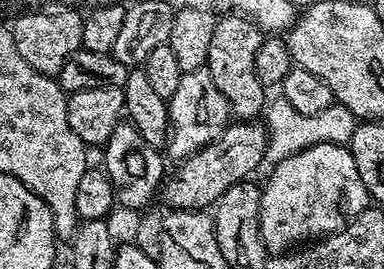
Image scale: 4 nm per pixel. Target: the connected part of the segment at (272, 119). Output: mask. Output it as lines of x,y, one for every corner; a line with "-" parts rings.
283,97
270,102
263,112
263,122
269,133
269,145
265,150
263,161
259,161
257,171
268,173
280,165
284,159
292,155
298,155
303,149
307,149
316,143
343,143
348,145
355,133
359,122
357,116
351,113
342,103
334,101
330,107
320,113
299,113

